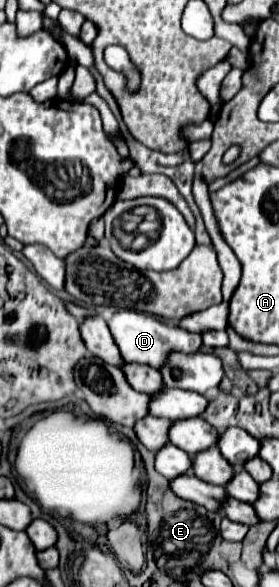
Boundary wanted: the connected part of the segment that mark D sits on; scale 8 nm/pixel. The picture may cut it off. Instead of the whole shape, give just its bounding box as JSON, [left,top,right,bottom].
[108,309,202,368]

